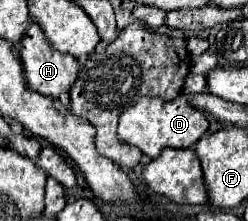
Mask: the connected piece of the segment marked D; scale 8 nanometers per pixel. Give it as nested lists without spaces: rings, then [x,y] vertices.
[[[185,94],[173,100],[141,98],[133,108],[119,118],[119,138],[131,146],[137,146],[149,158],[157,158],[163,148],[193,148],[195,142],[207,132],[209,122],[205,112],[191,106]]]

